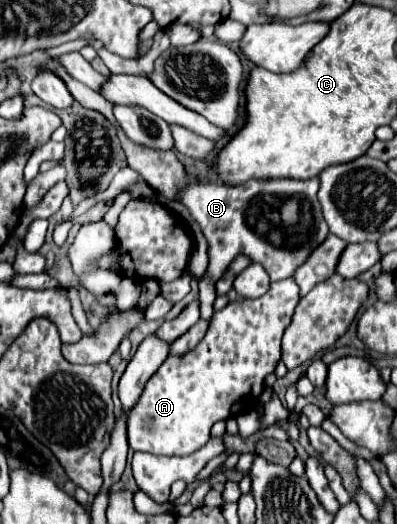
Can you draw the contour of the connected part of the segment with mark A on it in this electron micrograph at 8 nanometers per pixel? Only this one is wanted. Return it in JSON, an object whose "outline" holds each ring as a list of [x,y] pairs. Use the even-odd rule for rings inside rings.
{"outline":[[[288,278],[288,280],[272,282],[272,284],[270,284],[270,290],[268,290],[264,296],[256,298],[256,300],[240,300],[238,304],[228,304],[222,312],[214,312],[214,316],[212,316],[212,320],[210,320],[210,326],[208,326],[208,332],[206,332],[206,336],[198,342],[198,346],[196,346],[194,350],[190,350],[188,354],[180,356],[180,358],[178,358],[178,356],[166,358],[166,362],[160,366],[160,370],[148,380],[148,384],[146,384],[146,388],[144,388],[144,394],[140,396],[138,404],[136,404],[136,406],[130,410],[130,414],[128,414],[128,444],[130,444],[130,448],[132,448],[132,450],[140,450],[140,452],[160,454],[160,456],[188,456],[188,454],[196,452],[198,448],[202,448],[202,446],[208,442],[208,438],[210,438],[210,428],[212,428],[214,422],[226,420],[226,418],[230,418],[230,416],[236,416],[240,410],[244,412],[244,410],[248,410],[248,408],[252,408],[252,406],[256,406],[256,402],[260,400],[260,394],[262,394],[262,390],[264,390],[264,378],[266,378],[266,374],[274,372],[276,362],[280,360],[280,338],[282,338],[284,328],[290,324],[292,314],[294,314],[294,308],[296,308],[298,302],[300,302],[298,284],[296,284],[292,278]]]}

